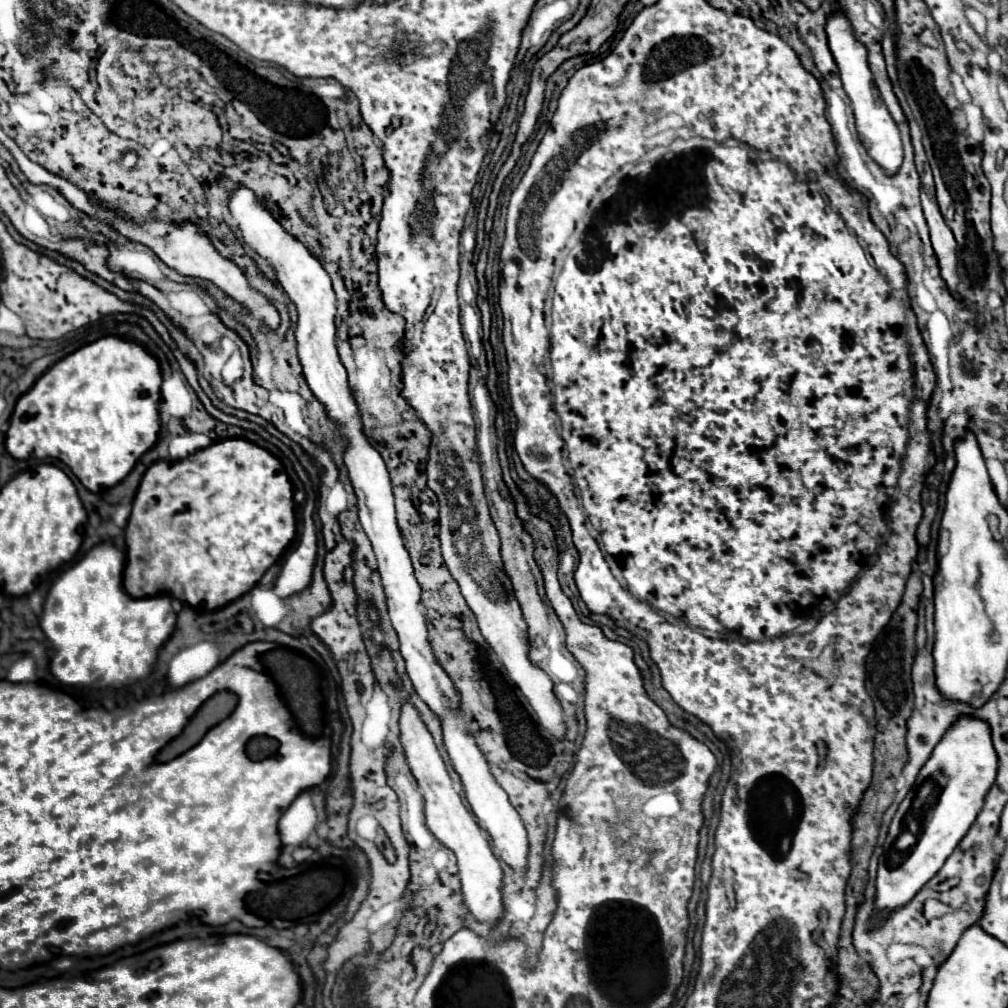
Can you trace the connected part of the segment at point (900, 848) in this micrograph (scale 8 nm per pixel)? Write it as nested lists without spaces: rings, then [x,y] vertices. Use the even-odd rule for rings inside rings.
[[[961,716],[935,746],[931,758],[921,768],[915,786],[899,804],[889,824],[875,880],[873,922],[885,922],[893,912],[907,906],[915,894],[939,872],[979,814],[995,774],[997,754],[991,744],[989,726],[971,716]],[[935,772],[943,772],[947,776],[945,786],[941,786],[933,776]]]

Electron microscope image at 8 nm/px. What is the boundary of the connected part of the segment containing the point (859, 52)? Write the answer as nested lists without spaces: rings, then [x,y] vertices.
[[[835,8],[833,12],[829,12],[827,22],[825,22],[825,32],[827,32],[829,50],[833,54],[833,60],[835,60],[837,68],[839,68],[839,76],[843,80],[843,90],[847,92],[847,96],[851,100],[851,108],[853,108],[855,122],[857,122],[857,132],[859,132],[859,140],[867,148],[869,156],[887,174],[895,174],[895,170],[903,162],[903,144],[901,144],[899,128],[897,128],[895,120],[891,118],[885,102],[883,102],[883,98],[879,94],[879,88],[875,86],[869,62],[867,62],[869,50],[865,48],[865,44],[861,44],[857,40],[855,30],[853,30],[847,14],[841,8]]]

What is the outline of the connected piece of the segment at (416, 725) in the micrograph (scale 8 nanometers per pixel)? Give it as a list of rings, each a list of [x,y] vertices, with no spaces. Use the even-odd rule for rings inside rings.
[[[403,700],[403,704],[401,704],[399,730],[401,730],[399,738],[401,738],[401,746],[405,750],[407,766],[411,768],[411,774],[415,776],[415,780],[419,784],[421,796],[425,798],[427,828],[433,832],[433,836],[443,846],[453,850],[457,856],[459,878],[461,878],[461,886],[463,886],[463,902],[477,916],[477,920],[495,924],[503,914],[503,906],[501,906],[503,872],[501,872],[499,860],[491,852],[491,846],[489,846],[483,830],[473,820],[473,814],[463,806],[461,796],[457,794],[453,780],[449,778],[449,772],[445,768],[445,762],[433,742],[431,732],[427,730],[417,708],[409,700]]]

